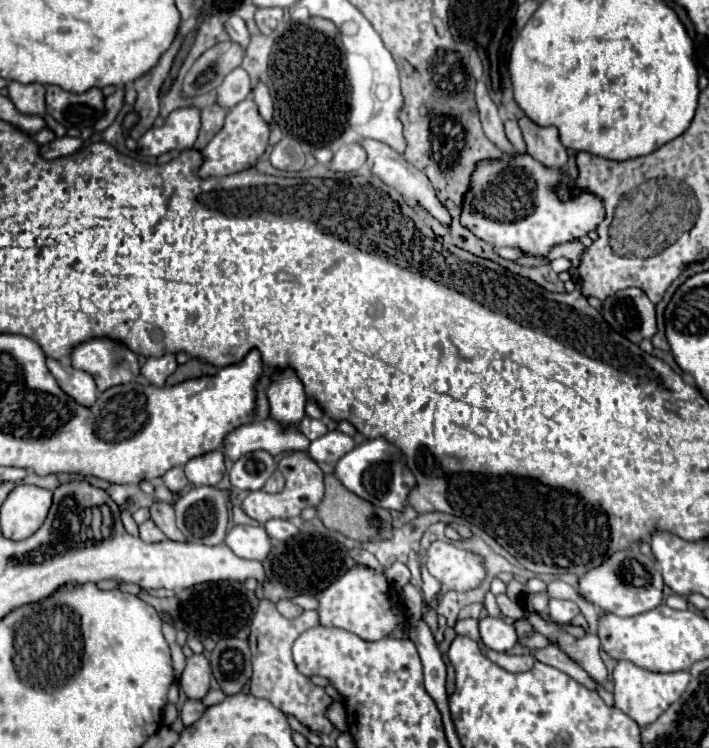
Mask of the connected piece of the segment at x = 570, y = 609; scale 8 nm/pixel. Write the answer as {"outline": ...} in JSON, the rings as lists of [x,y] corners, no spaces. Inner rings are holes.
{"outline":[[[551,598],[549,606],[547,606],[547,612],[549,612],[553,622],[567,624],[579,614],[579,606],[575,602],[571,602],[571,600],[555,600],[555,598]]]}

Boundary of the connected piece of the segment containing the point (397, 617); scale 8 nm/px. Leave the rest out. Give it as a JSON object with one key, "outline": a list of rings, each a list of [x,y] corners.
{"outline":[[[363,564],[353,566],[341,578],[331,582],[325,590],[317,592],[315,600],[319,602],[317,614],[323,626],[343,628],[363,640],[381,640],[385,636],[391,636],[399,624],[407,622],[403,606],[393,600],[387,576]]]}

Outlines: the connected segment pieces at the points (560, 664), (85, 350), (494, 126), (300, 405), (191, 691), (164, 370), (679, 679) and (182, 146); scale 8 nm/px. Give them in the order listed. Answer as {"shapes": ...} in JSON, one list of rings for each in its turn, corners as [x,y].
{"shapes":[[[[549,644],[547,648],[535,652],[535,658],[537,658],[539,662],[543,662],[543,664],[555,666],[557,670],[569,674],[573,680],[577,680],[579,684],[583,684],[583,686],[589,688],[589,690],[595,690],[595,688],[597,688],[597,682],[593,682],[591,676],[589,676],[581,666],[577,666],[565,652],[561,652],[561,650],[559,650],[557,646],[553,646],[553,644]]],[[[93,338],[73,348],[71,364],[73,368],[89,372],[99,392],[133,382],[139,376],[137,356],[121,342],[107,338]]],[[[477,82],[475,88],[475,96],[477,96],[477,108],[479,108],[479,116],[481,116],[481,124],[483,124],[483,132],[485,136],[505,154],[505,156],[513,156],[515,148],[513,144],[509,144],[507,136],[505,136],[505,126],[503,126],[503,116],[499,112],[499,108],[493,104],[493,100],[489,98],[487,86],[485,82]]],[[[291,370],[271,376],[267,398],[269,398],[271,418],[279,422],[283,428],[295,428],[305,416],[303,408],[305,408],[307,396],[303,392],[303,384]]],[[[193,654],[187,660],[187,668],[179,680],[181,690],[189,700],[201,700],[209,692],[209,682],[211,682],[209,660],[203,654]]],[[[165,354],[161,358],[147,358],[145,366],[141,368],[141,374],[153,384],[153,386],[165,386],[165,380],[177,370],[177,362],[173,354]]],[[[629,660],[617,662],[613,670],[613,680],[615,680],[615,706],[625,712],[629,718],[633,718],[641,728],[653,724],[673,702],[679,700],[679,696],[685,692],[691,674],[689,672],[651,672],[645,668],[635,666]]],[[[181,108],[169,114],[161,128],[149,128],[139,140],[139,154],[161,156],[169,150],[189,150],[199,132],[199,110]]]]}

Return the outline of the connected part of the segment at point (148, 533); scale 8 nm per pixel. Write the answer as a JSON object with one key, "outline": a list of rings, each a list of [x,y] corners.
{"outline":[[[147,520],[139,526],[139,536],[141,536],[143,542],[161,542],[161,540],[165,540],[165,534],[151,520]]]}

